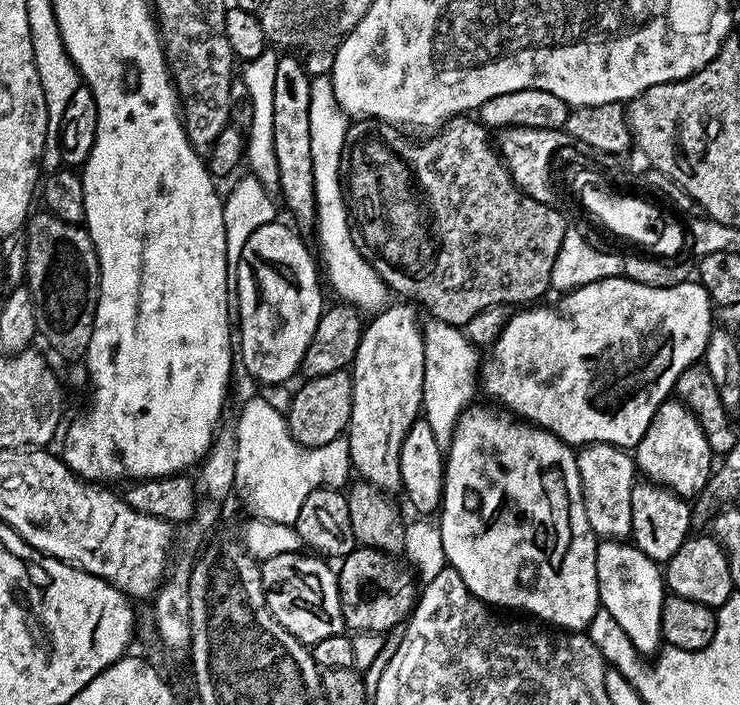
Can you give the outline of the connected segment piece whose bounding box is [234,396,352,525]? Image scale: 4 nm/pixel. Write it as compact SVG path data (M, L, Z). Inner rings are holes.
M252 396L241 406L234 431L238 446L234 492L237 497L240 495L244 499L245 506L252 511L249 513L257 520L295 525L302 502L310 498L314 489L343 489L349 483L352 459L348 456L347 439L326 442L326 446L311 450L284 452L286 436L282 431L281 409L279 412L264 396Z

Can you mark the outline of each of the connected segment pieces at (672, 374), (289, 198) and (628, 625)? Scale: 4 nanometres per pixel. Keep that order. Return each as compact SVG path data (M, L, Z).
M621 274L605 280L595 280L581 288L574 288L561 300L564 301L557 308L528 306L523 310L513 311L516 313L505 322L504 329L497 334L496 341L492 344L492 353L489 356L487 354L479 370L478 380L482 385L482 392L489 396L485 396L489 401L503 406L513 416L554 433L558 439L569 446L612 444L616 448L625 450L635 449L636 443L646 434L656 411L664 405L665 400L673 395L676 379L682 374L682 370L686 370L703 357L714 327L712 299L709 298L707 290L698 282L659 288L658 286L642 286L642 282L634 282Z
M284 54L277 62L277 73L274 83L274 116L273 116L273 148L274 156L278 164L278 182L280 192L284 196L284 204L292 211L292 216L297 220L295 223L308 224L316 223L316 199L314 198L314 162L310 154L310 98L311 84L313 77L310 75L305 61L299 60L299 55Z
M601 539L596 546L596 573L601 609L608 612L622 630L626 630L626 638L630 638L641 656L648 658L659 653L662 647L662 606L666 595L661 565L639 552L631 542Z

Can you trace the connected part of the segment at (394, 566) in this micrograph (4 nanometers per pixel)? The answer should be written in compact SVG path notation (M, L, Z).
M358 546L349 556L339 561L338 583L340 586L340 605L345 625L353 633L379 632L385 634L392 626L405 623L416 607L418 599L418 580L413 569L400 568L401 561L373 548Z

